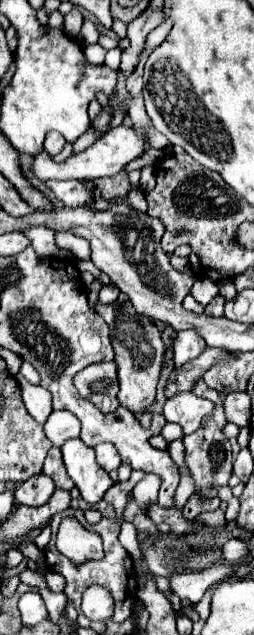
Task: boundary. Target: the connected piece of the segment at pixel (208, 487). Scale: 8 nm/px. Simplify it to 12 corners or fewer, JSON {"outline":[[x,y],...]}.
{"outline":[[197,382],[193,394],[215,404],[203,428],[183,438],[185,466],[201,498],[215,498],[231,478],[223,438],[223,400]]}

